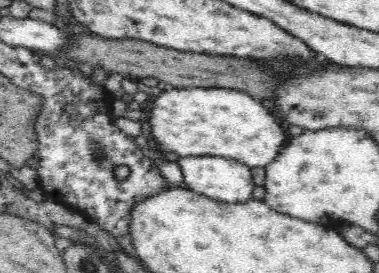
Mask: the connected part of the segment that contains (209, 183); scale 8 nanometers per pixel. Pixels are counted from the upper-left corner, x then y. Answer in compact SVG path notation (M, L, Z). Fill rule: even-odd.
M208 155L180 157L176 162L184 175L185 186L194 193L211 198L213 201L228 202L229 204L240 204L253 199L253 190L256 184L253 182L250 167L244 163Z

